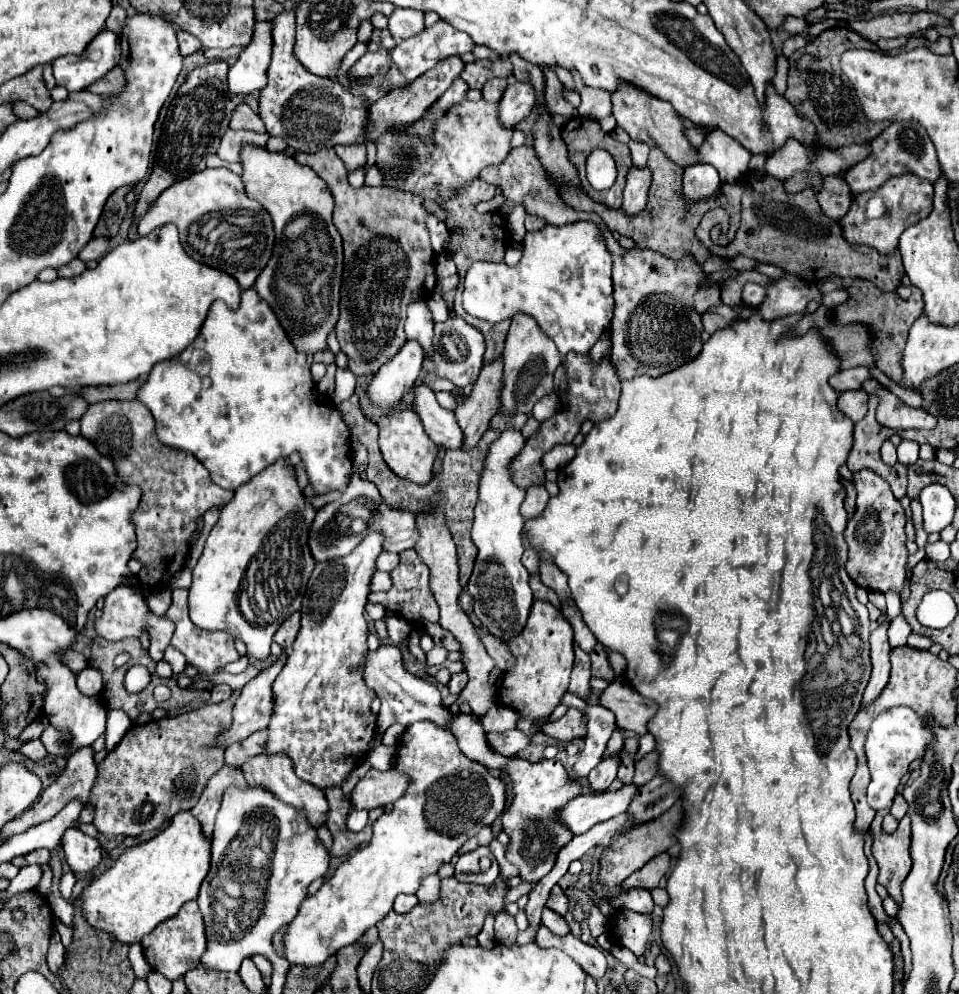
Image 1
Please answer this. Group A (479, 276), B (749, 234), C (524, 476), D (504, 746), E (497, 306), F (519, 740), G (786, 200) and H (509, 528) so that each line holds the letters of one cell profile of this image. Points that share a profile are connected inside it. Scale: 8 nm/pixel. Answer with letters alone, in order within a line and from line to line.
A E
B G
C
D F
H

